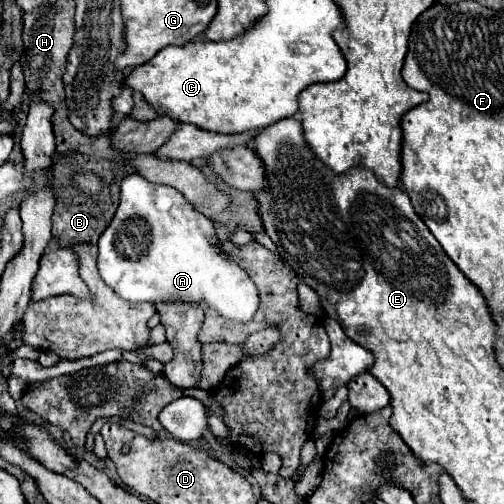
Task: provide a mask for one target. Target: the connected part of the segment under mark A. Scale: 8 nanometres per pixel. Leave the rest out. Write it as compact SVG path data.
M138 175L124 177L120 183L120 205L112 223L98 239L98 269L106 285L110 285L122 299L130 303L188 303L196 307L214 309L228 321L252 321L260 297L258 287L242 265L230 261L222 243L216 237L216 227L202 213L198 213L180 191L168 185L144 181Z

